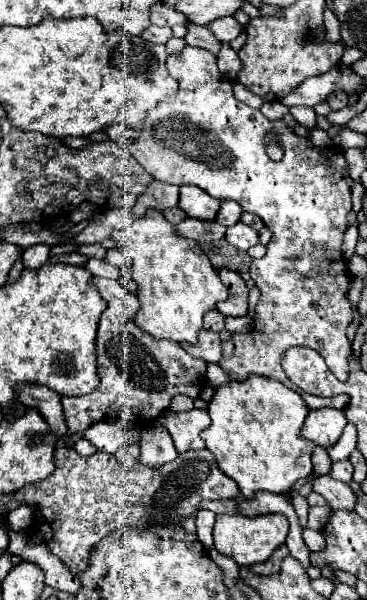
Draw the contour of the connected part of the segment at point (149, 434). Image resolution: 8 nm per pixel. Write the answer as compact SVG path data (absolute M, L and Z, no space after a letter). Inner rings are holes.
M160 423L144 429L138 445L140 445L140 459L138 461L148 467L160 467L168 461L174 461L178 455L170 433Z

